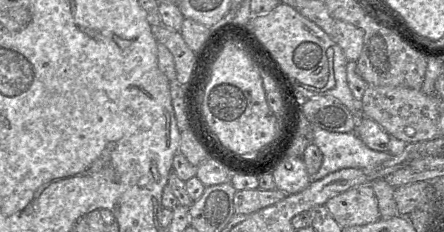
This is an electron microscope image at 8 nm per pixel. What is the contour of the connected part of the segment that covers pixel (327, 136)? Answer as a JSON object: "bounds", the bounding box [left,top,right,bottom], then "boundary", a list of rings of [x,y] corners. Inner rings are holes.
{"bounds":[310,126,392,182],"boundary":[[[313,126],[313,143],[320,149],[323,160],[318,172],[310,176],[310,182],[345,168],[376,167],[392,157],[388,151],[374,151],[367,147],[355,132],[336,133]]]}

